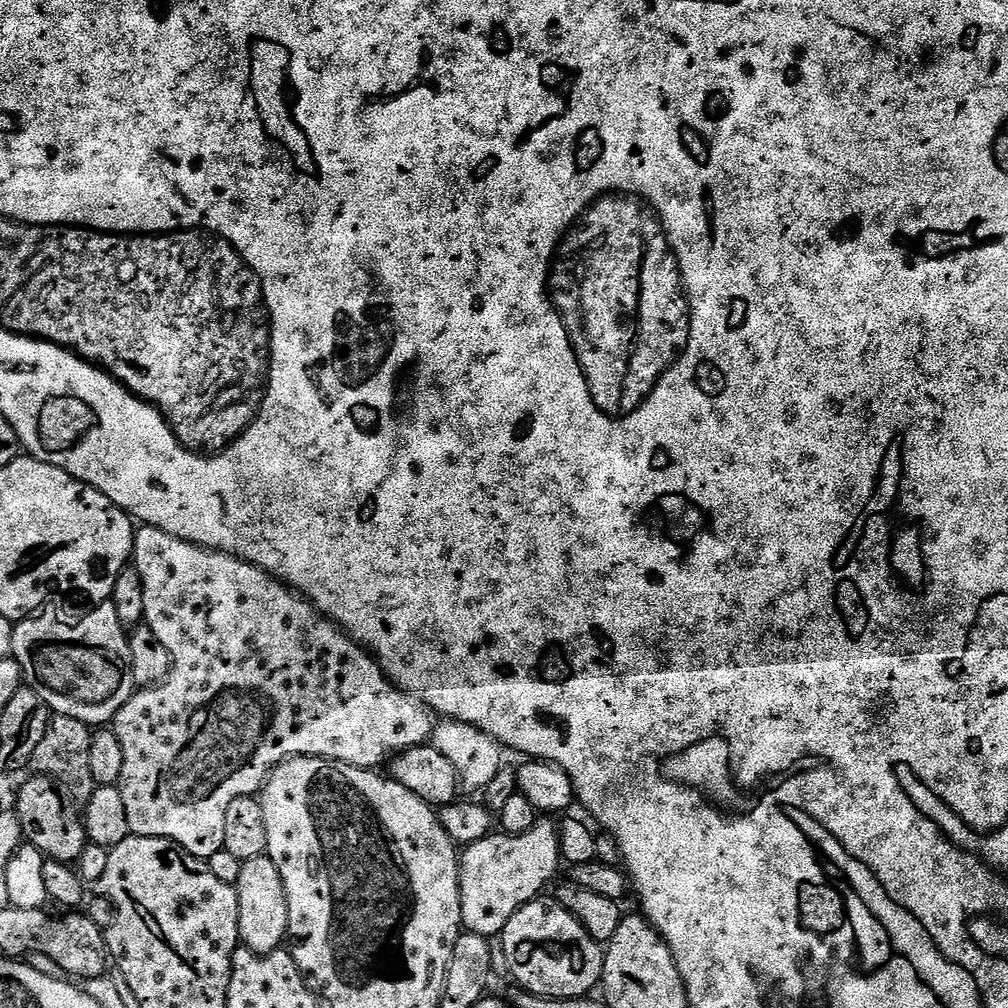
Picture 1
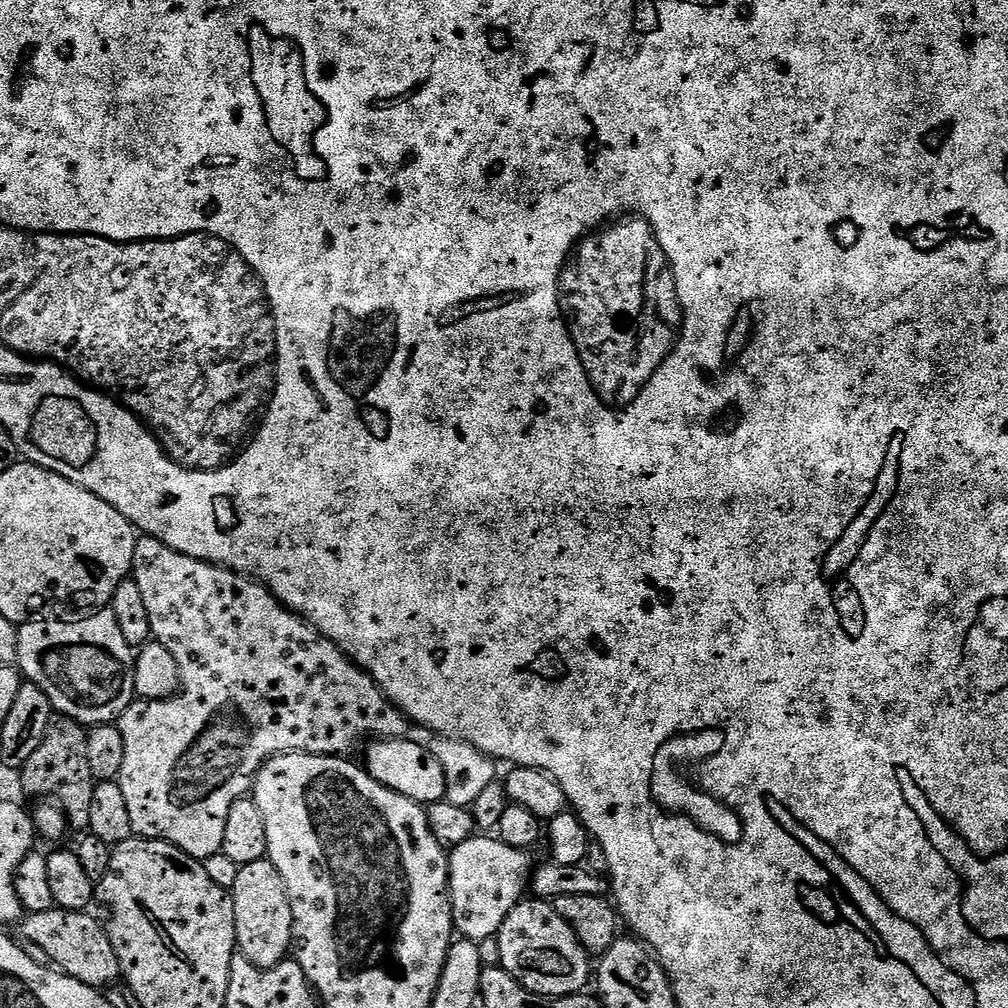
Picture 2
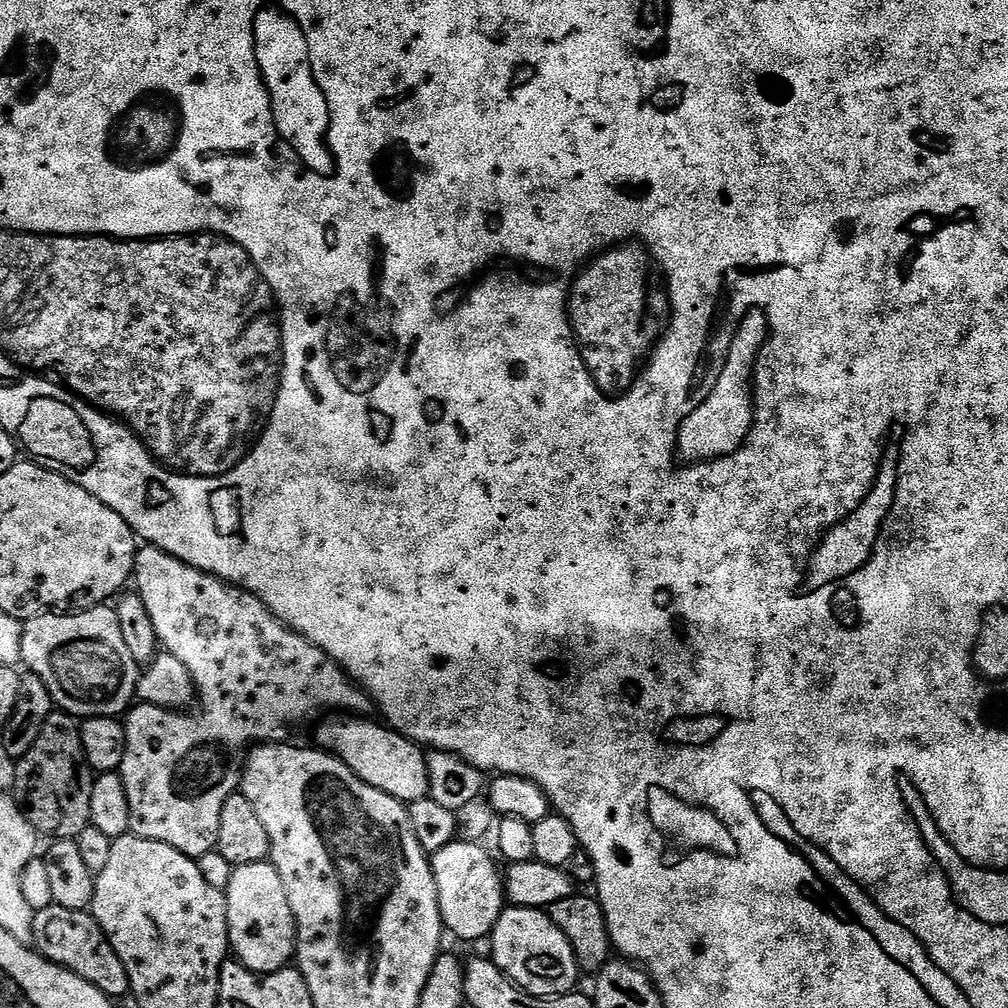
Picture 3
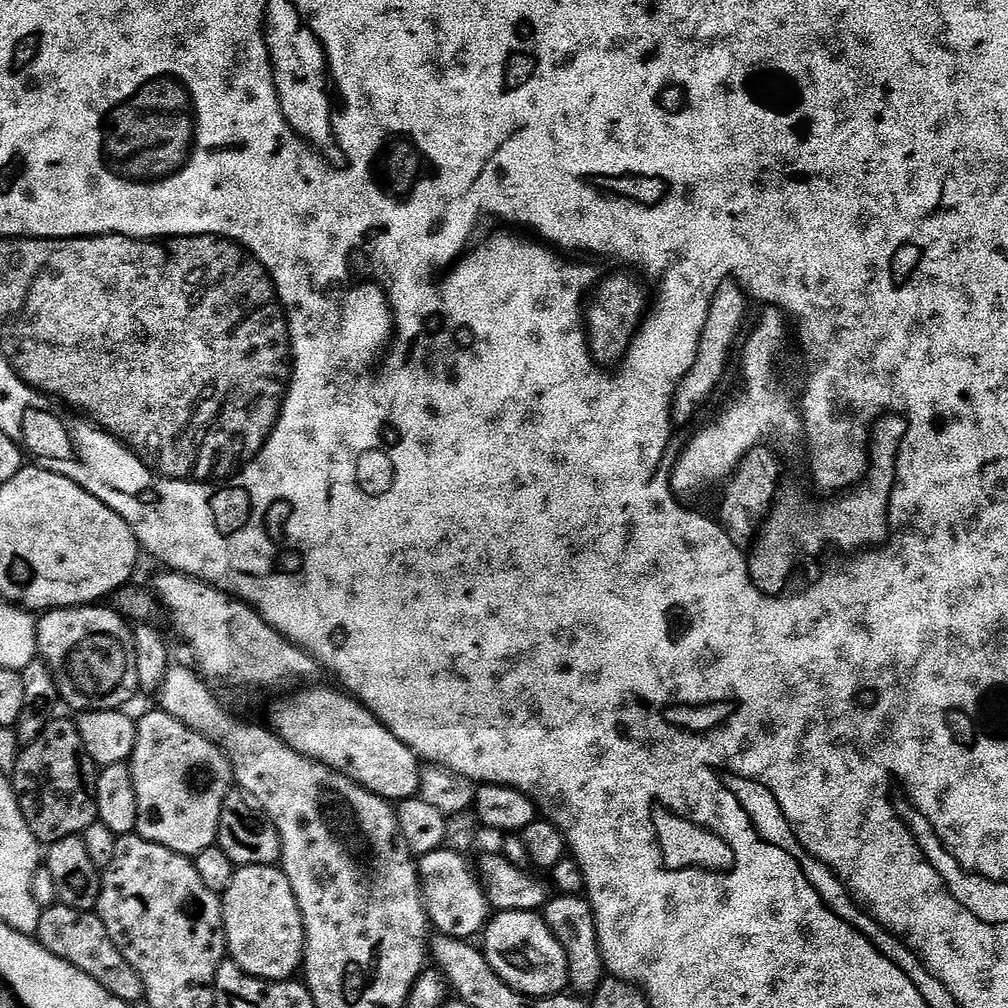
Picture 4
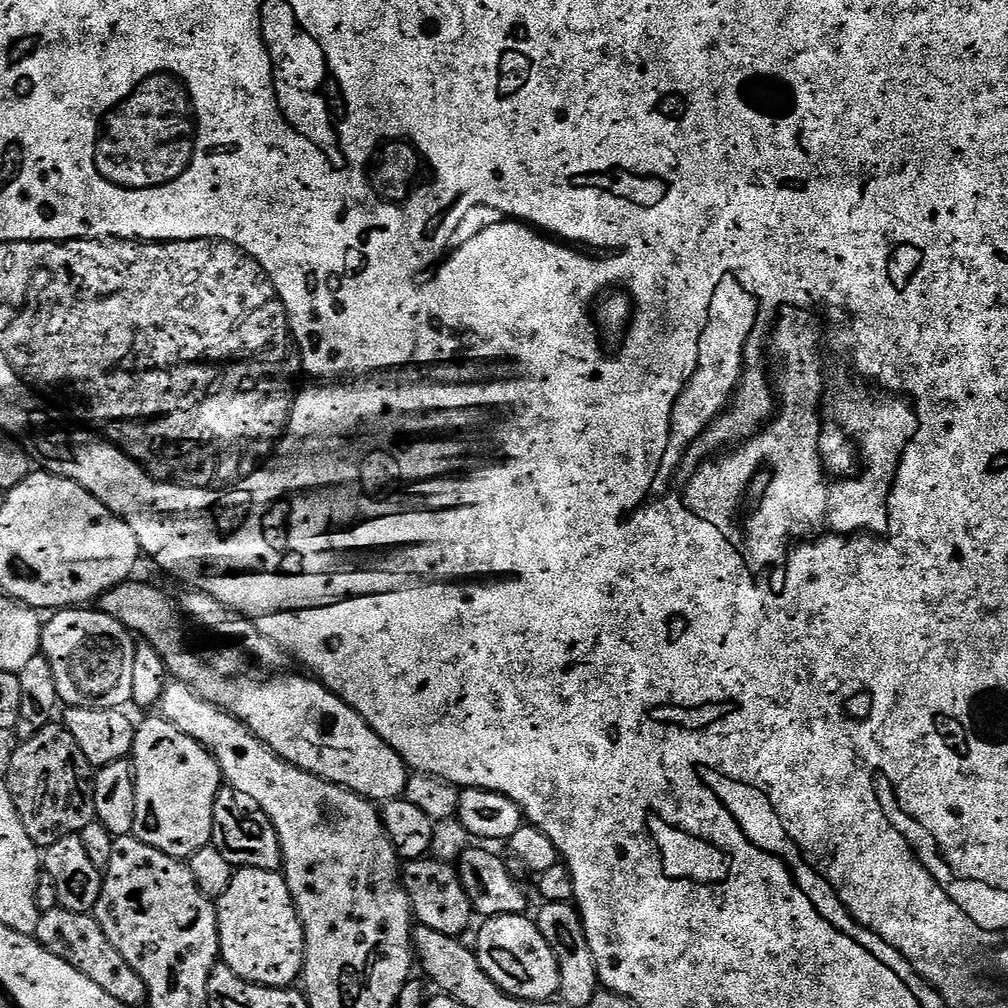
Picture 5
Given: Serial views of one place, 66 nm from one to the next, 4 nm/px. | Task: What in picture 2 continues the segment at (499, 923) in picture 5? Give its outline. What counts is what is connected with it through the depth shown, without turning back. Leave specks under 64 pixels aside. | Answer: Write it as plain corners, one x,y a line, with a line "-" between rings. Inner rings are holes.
524,898
502,922
498,933
500,940
499,967
505,968
526,990
539,996
574,996
585,991
590,984
590,957
578,942
571,924
552,909
551,903
539,898

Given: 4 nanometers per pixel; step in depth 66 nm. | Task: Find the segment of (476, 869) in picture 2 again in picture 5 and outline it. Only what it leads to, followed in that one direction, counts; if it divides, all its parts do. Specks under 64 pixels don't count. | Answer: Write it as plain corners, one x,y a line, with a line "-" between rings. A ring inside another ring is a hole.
435,858
409,860
403,865
402,879
412,903
413,917
423,927
438,930
438,934
463,937
463,932
474,917
474,909
472,899
460,881
460,873
451,863

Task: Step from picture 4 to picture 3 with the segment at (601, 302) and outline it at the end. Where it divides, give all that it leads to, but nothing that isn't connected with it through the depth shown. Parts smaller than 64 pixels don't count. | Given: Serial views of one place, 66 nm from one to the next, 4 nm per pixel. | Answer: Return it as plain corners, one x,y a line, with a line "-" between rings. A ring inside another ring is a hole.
625,242
601,251
572,282
568,314
572,331
576,333
576,345
580,347
586,370
606,394
627,392
638,375
640,355
644,352
644,312
646,316
650,308
648,264
647,248
636,242

